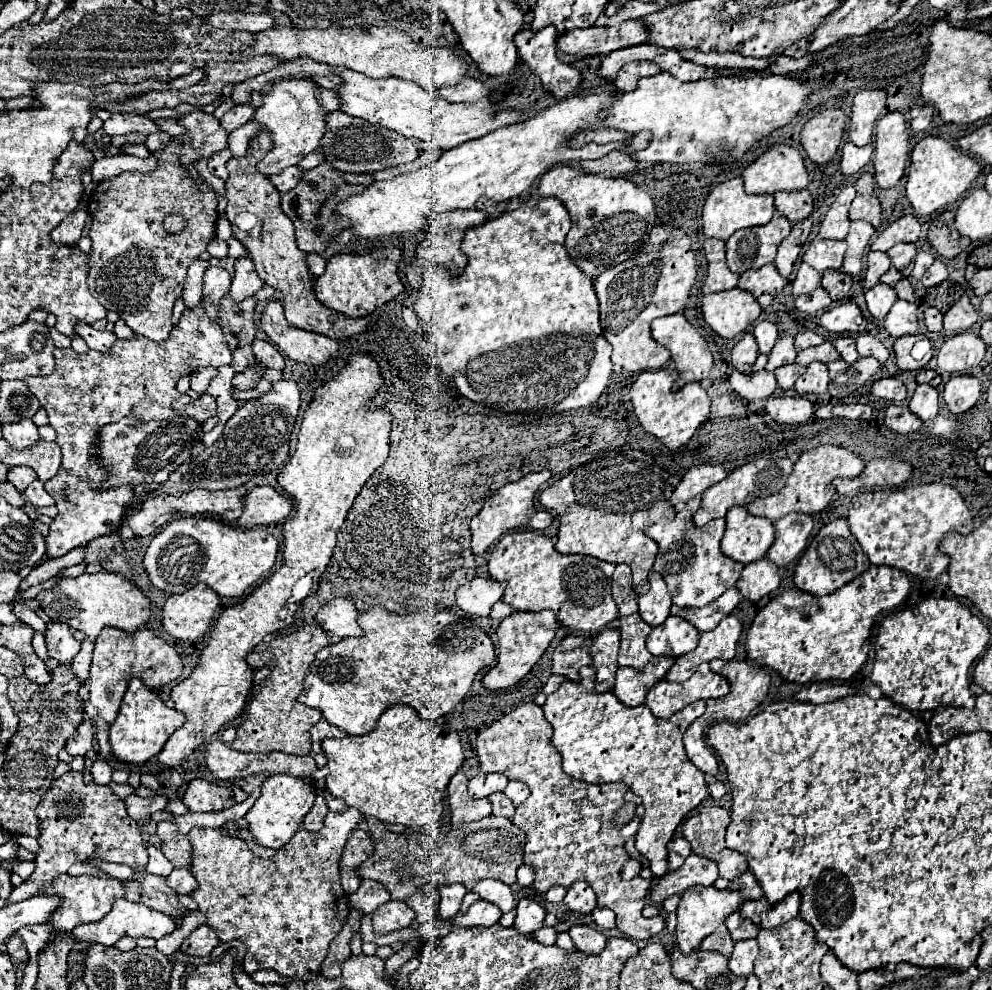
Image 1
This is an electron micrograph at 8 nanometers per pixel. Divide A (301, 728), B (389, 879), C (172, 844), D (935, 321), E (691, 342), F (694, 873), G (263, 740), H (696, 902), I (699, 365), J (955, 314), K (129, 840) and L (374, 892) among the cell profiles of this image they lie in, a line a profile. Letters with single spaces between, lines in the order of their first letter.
A G
B
C
D
E I
F
H
J
K
L

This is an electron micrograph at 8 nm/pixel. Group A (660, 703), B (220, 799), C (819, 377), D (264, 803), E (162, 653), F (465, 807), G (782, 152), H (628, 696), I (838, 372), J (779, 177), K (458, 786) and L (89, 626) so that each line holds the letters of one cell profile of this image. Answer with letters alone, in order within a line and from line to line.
A
B
C
D
E
F K
G J
H
I
L

